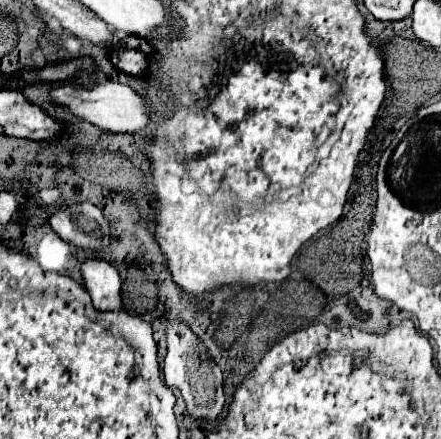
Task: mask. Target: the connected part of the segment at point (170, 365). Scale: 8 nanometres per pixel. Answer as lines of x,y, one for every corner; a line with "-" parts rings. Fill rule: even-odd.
177,318
167,320
165,336
167,336
167,354
163,360
165,384
179,388
181,396
185,398
187,412
195,420
207,420
207,422
221,420
221,412
225,406
221,368
215,364
213,356
207,352
203,342
195,336
195,332
183,320
177,320

